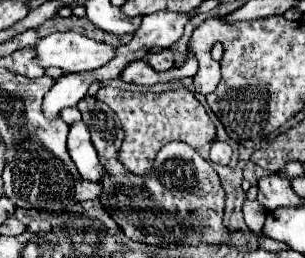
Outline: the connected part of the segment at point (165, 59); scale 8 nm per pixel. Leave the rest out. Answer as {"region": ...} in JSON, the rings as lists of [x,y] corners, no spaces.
{"region":[[[163,48],[161,52],[153,52],[147,56],[147,62],[157,70],[169,70],[175,66],[175,52],[171,48]]]}

